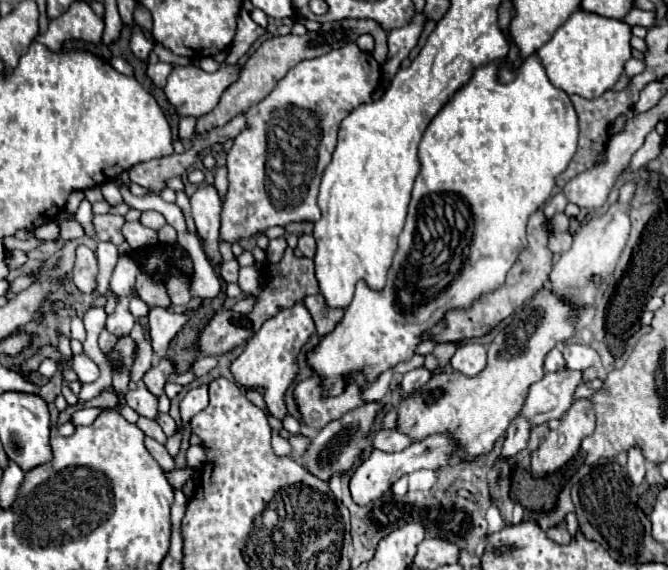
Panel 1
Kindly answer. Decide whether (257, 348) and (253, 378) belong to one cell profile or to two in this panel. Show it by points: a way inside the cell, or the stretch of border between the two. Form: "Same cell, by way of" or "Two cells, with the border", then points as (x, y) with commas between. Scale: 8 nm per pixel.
Same cell, by way of (253, 362)

